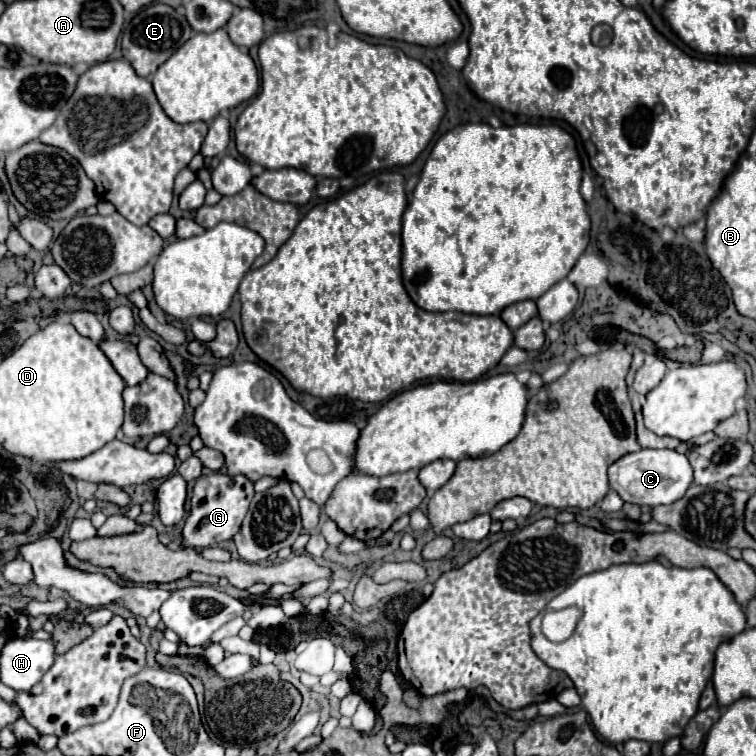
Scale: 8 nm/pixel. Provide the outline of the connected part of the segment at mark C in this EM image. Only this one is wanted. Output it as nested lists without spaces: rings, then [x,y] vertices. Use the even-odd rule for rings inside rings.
[[[640,449],[620,457],[608,467],[610,489],[616,491],[626,503],[636,505],[668,505],[680,499],[692,483],[692,467],[686,455],[680,455],[672,449]]]

